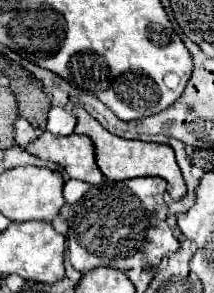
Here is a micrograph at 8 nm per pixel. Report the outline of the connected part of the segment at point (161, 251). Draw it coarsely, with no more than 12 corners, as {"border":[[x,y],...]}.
{"border":[[164,178],[104,180],[70,206],[68,250],[154,268],[178,240]]}

